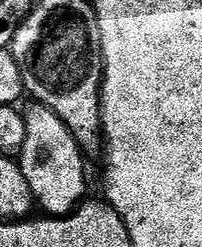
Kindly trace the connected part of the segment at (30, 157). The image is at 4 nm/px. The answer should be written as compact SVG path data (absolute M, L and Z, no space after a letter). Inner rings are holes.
M41 103L24 112L29 126L27 141L21 146L19 162L25 171L27 181L33 189L33 195L42 212L54 216L70 214L81 206L89 187L89 175L85 172L85 155L82 144L73 135L61 116L52 106ZM82 151L82 152L81 152ZM85 195L85 196L84 196Z

